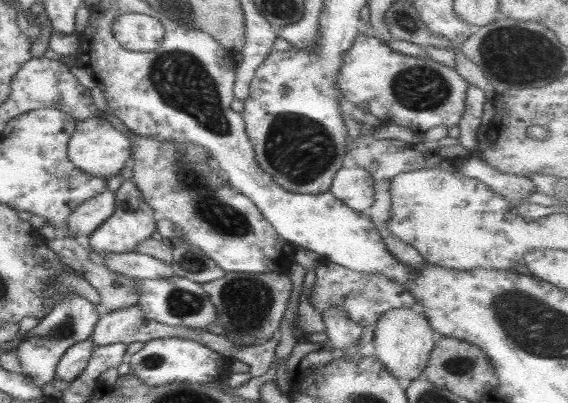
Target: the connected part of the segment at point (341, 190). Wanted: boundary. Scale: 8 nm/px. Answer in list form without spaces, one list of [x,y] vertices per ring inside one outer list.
[[[339,167],[331,180],[329,194],[358,213],[373,202],[373,181],[364,168]]]

